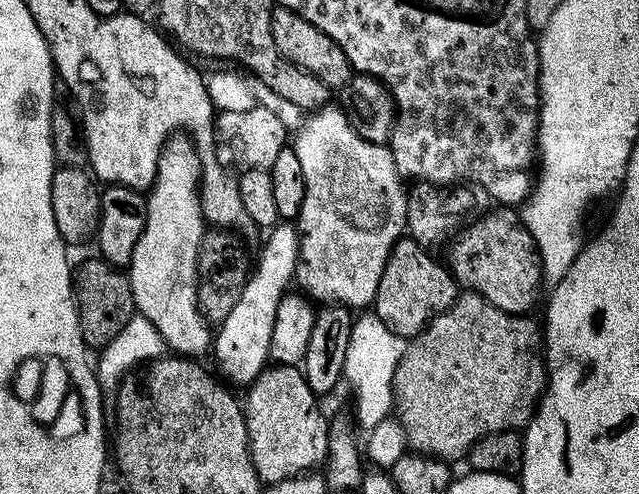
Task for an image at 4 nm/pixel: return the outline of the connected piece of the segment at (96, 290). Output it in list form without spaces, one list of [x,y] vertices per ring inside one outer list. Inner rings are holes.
[[[94,257],[76,266],[73,271],[75,308],[79,314],[81,337],[88,348],[102,349],[121,333],[131,316],[136,314],[130,278],[120,268],[111,266],[106,259]]]

